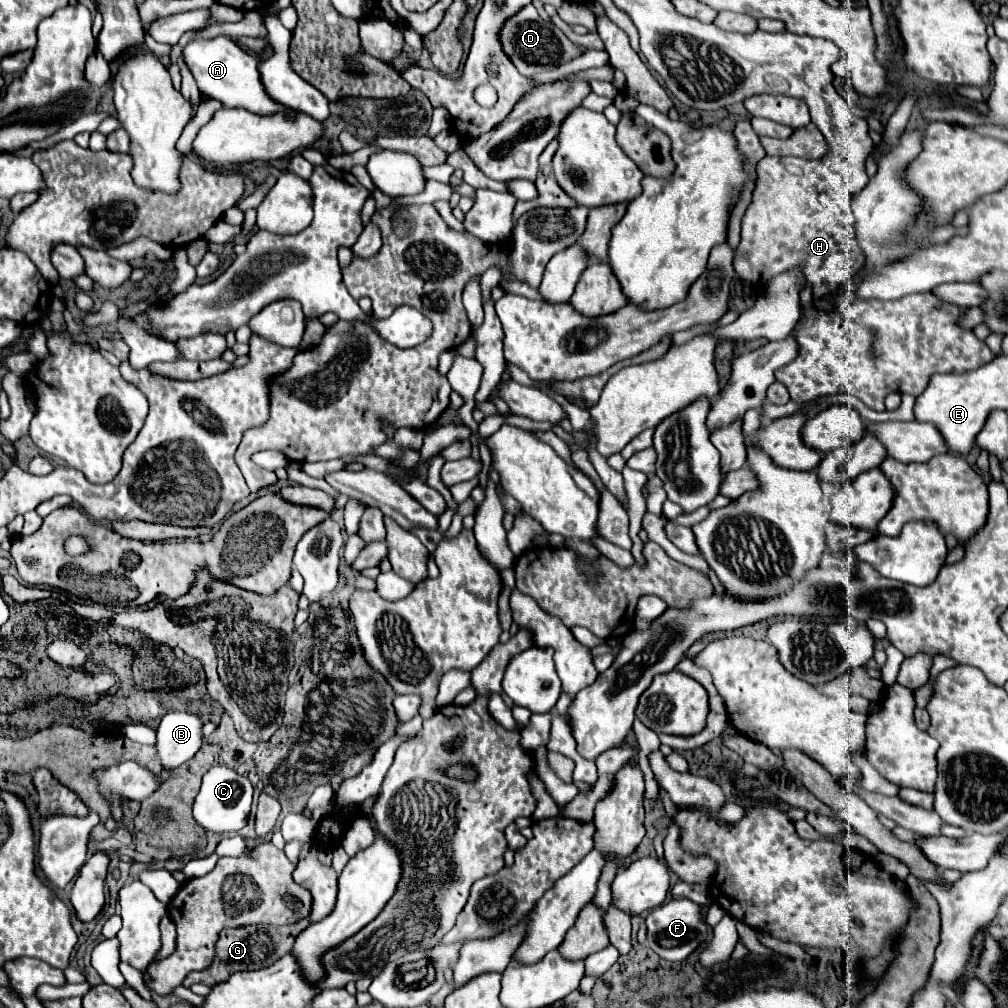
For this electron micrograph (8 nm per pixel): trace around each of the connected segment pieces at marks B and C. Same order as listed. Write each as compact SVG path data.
M171 711L157 727L161 767L175 769L189 761L203 745L203 721L193 711Z
M215 765L203 777L201 791L193 805L193 817L207 831L237 833L247 825L247 817L251 811L251 797L253 797L253 785L245 775L239 775L231 767Z

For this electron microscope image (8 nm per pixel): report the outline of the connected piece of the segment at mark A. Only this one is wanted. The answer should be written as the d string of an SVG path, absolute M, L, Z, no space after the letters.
M195 39L195 41L191 41L187 47L185 47L185 51L181 51L183 53L183 61L185 61L185 65L189 67L189 71L191 71L191 75L195 77L195 81L197 81L197 87L199 87L199 91L201 93L207 93L207 95L211 95L211 97L215 97L215 99L219 99L225 107L243 107L243 109L247 109L247 111L251 111L251 113L277 113L279 109L287 109L287 107L279 107L279 105L275 105L273 101L269 101L269 97L267 97L267 93L263 93L263 85L261 85L261 81L259 81L259 71L257 71L257 59L255 57L251 57L251 55L247 55L245 51L241 51L231 39L211 39L211 41L205 41L205 39Z

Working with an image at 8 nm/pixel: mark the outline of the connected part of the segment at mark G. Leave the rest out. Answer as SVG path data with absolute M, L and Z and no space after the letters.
M301 919L293 925L285 927L275 927L275 925L249 925L249 927L239 927L239 929L223 929L219 933L219 939L215 943L215 959L213 963L203 969L203 971L193 971L187 975L183 981L183 987L191 987L193 983L205 983L205 985L217 985L221 981L227 981L231 973L237 971L249 971L249 969L261 969L267 965L273 965L283 957L283 953L289 953L297 935L309 927L309 919Z

